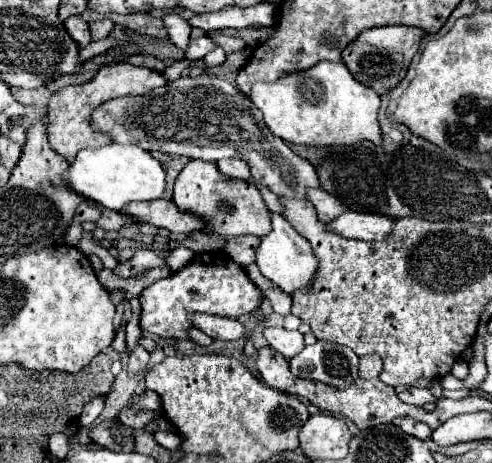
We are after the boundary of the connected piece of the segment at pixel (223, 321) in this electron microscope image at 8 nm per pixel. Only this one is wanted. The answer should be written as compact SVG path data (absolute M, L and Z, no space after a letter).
M195 312L193 326L203 330L207 336L219 338L219 340L237 340L245 336L245 328L235 318L225 318L225 316L221 318L205 312Z

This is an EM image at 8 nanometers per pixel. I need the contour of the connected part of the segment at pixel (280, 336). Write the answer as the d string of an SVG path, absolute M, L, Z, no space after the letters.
M267 326L267 328L263 328L263 336L269 342L269 346L275 348L277 352L281 352L285 358L293 358L305 346L303 334L299 330L285 330L285 328L277 328L277 326Z

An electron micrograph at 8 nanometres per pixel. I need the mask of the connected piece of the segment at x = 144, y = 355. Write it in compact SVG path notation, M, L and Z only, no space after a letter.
M137 344L137 346L129 352L129 372L135 374L135 372L139 372L139 370L145 370L147 364L149 364L149 352L147 352L141 344Z

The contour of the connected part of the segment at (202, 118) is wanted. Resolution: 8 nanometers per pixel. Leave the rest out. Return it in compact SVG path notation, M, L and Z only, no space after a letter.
M201 74L197 78L183 76L143 96L123 96L117 100L109 100L93 110L91 128L107 134L111 142L135 144L147 152L161 150L171 156L187 156L193 160L207 160L207 162L217 162L221 158L245 160L251 168L253 180L265 184L273 194L283 194L289 198L305 198L307 188L319 188L319 178L315 168L305 158L297 156L285 140L273 136L267 130L261 112L253 106L253 102L245 94L241 94L233 84L217 76L209 74Z

